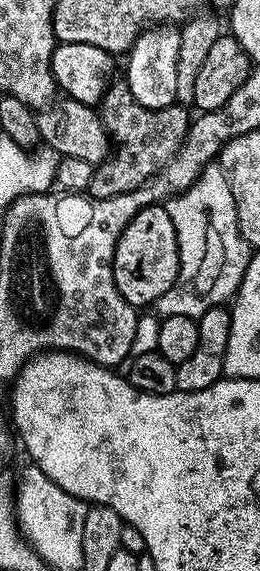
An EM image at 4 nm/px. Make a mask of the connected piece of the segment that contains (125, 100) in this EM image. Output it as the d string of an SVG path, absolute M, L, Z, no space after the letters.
M114 81L99 103L99 113L106 132L115 139L116 145L117 142L121 145L121 151L118 154L116 151L94 169L87 191L89 197L110 198L135 192L144 182L155 177L185 145L191 125L191 114L188 112L180 104L158 110L143 108L143 104L131 96L124 81Z

